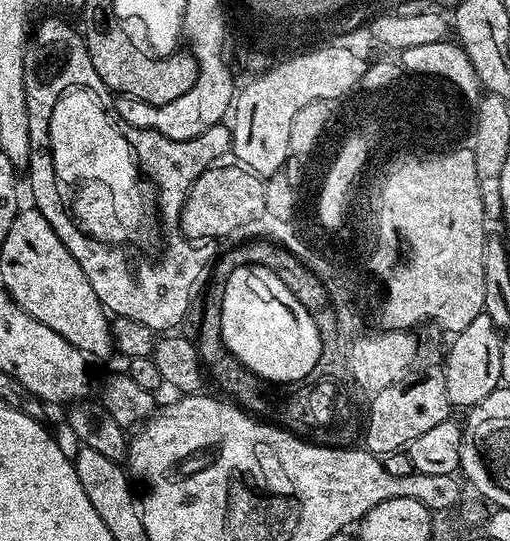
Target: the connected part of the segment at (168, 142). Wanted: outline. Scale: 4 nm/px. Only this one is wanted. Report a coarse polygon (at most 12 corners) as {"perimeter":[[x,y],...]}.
{"perimeter":[[225,122],[184,141],[126,127],[156,211],[177,232],[186,194],[231,154]]}

